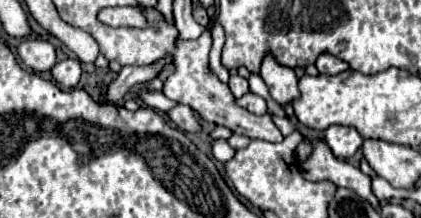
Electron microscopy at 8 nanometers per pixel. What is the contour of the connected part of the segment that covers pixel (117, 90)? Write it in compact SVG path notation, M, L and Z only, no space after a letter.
M162 57L150 65L126 65L122 67L122 71L118 73L118 77L112 81L112 85L108 87L108 101L110 103L118 103L124 99L126 91L136 85L136 83L144 83L144 81L150 81L158 75L158 69L168 63L172 57Z

